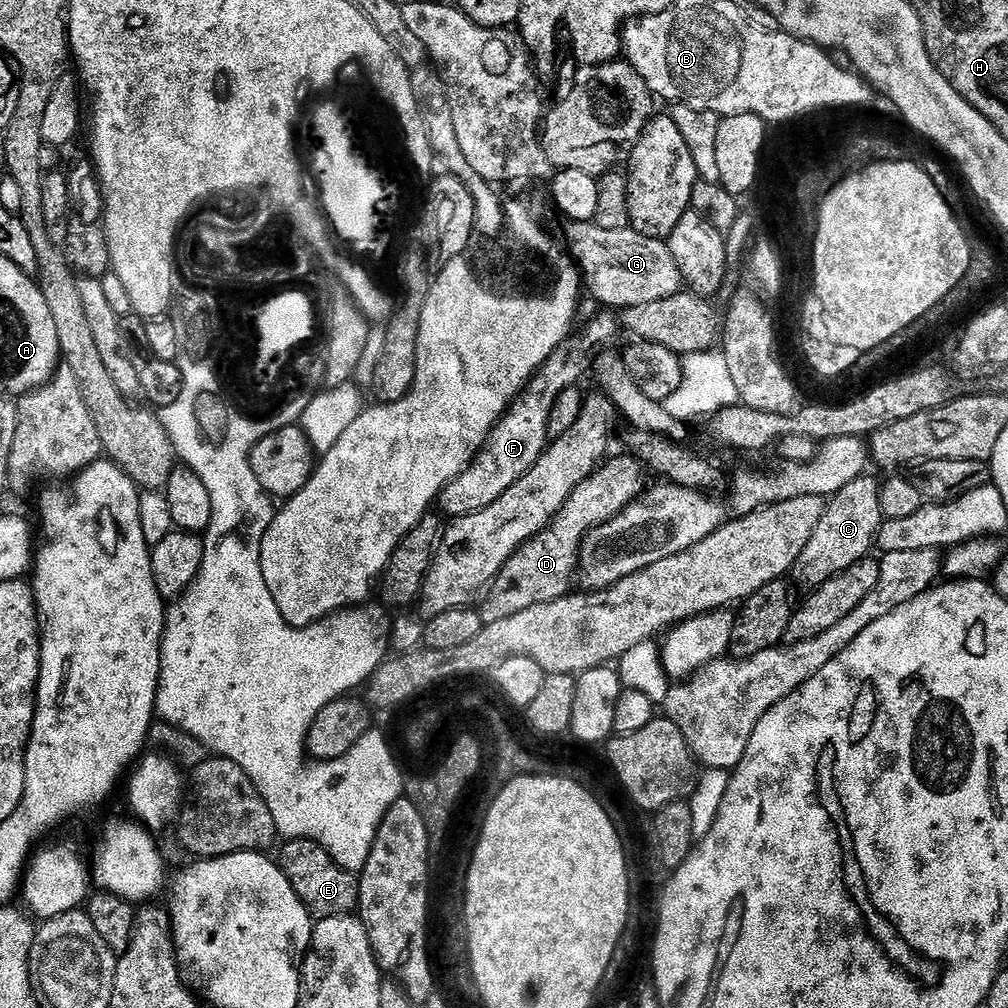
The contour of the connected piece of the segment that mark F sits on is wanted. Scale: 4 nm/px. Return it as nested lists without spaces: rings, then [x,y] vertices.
[[[600,310],[600,313],[585,326],[584,332],[577,331],[567,341],[565,348],[554,350],[554,354],[550,354],[550,358],[546,358],[544,365],[532,375],[528,387],[516,397],[514,403],[508,407],[507,412],[500,417],[492,433],[488,435],[488,441],[481,448],[479,456],[472,461],[472,465],[456,480],[451,480],[440,493],[438,504],[439,507],[444,507],[445,513],[443,512],[443,515],[445,517],[447,517],[446,515],[448,518],[469,516],[478,510],[486,510],[486,506],[490,506],[490,502],[498,502],[498,498],[502,498],[502,494],[506,494],[506,490],[510,490],[510,486],[514,486],[514,482],[518,482],[518,478],[522,478],[534,466],[534,462],[538,462],[538,458],[550,443],[548,438],[550,410],[554,410],[554,402],[558,402],[558,394],[562,394],[562,390],[577,387],[581,383],[579,380],[587,372],[589,375],[593,371],[594,357],[605,346],[611,345],[608,343],[616,336],[616,324],[618,328],[618,316],[615,311]]]

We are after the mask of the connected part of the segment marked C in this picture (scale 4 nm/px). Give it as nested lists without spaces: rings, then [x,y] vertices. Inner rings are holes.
[[[865,474],[842,486],[842,490],[834,493],[825,503],[822,518],[818,518],[818,526],[814,534],[810,534],[810,542],[806,542],[802,554],[798,554],[798,562],[794,562],[790,573],[791,583],[797,589],[811,590],[822,586],[830,578],[842,574],[842,570],[850,570],[850,566],[860,563],[871,553],[868,551],[873,551],[876,535],[885,521],[880,485],[879,479]]]

